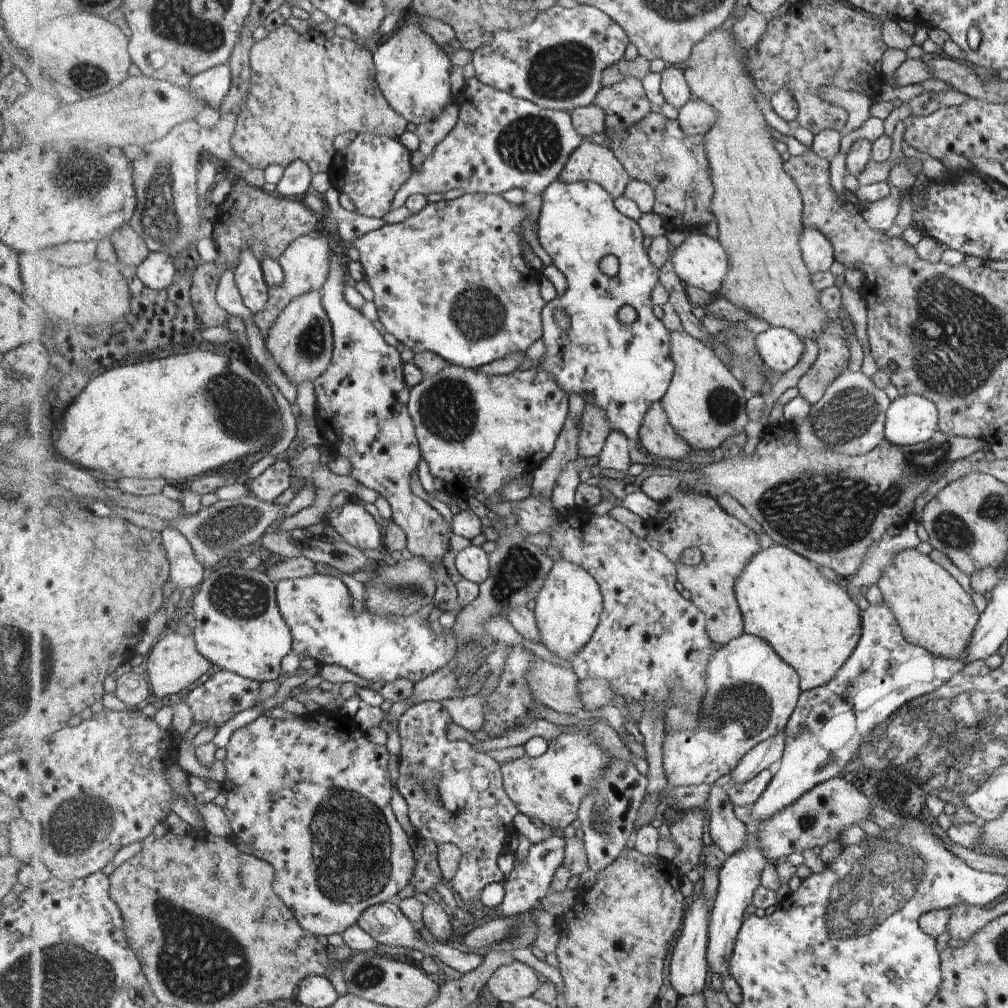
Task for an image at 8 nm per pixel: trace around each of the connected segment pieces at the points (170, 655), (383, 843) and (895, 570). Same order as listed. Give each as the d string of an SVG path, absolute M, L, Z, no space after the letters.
M172 629L170 633L162 636L153 644L146 662L145 673L150 681L153 697L162 699L163 696L177 694L181 690L185 690L195 680L199 680L203 674L207 674L211 670L211 664L212 662L209 662L205 656L197 652L197 645L192 632L185 636L185 634L179 634Z
M318 711L307 712L301 717L292 719L269 718L265 713L251 724L238 728L233 732L226 748L224 758L227 776L223 788L220 788L225 796L225 805L222 807L225 816L229 818L229 826L233 838L245 842L251 850L251 854L266 860L275 868L275 890L285 901L285 904L294 911L294 915L303 928L315 935L329 936L329 934L343 934L348 928L358 924L360 916L367 908L394 900L395 896L405 890L411 884L411 878L415 874L415 847L399 820L393 814L391 808L391 796L393 796L393 782L391 782L390 752L385 745L374 744L367 740L365 731L359 726L354 717L344 711Z
M915 548L899 550L883 568L875 585L885 606L898 621L900 634L906 641L935 656L965 660L967 644L970 644L977 626L978 613L969 594L942 565L935 564L929 555L919 554Z

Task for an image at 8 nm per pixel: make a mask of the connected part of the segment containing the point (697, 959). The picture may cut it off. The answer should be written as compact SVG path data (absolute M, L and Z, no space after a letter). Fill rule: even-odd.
M697 889L699 897L691 903L687 909L687 918L685 918L682 931L672 950L672 959L670 960L670 982L672 988L679 996L691 996L697 993L703 993L709 985L709 963L707 952L709 948L709 926L712 909L709 908L707 900L701 895L702 891Z

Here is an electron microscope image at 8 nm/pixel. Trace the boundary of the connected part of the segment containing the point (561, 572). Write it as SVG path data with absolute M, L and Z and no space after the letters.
M562 558L549 571L535 601L534 613L541 632L539 641L553 654L571 661L589 644L602 618L604 598L599 582L583 566Z

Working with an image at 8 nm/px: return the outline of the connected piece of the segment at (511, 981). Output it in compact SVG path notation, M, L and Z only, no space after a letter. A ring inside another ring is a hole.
M515 961L498 968L486 986L501 1005L510 1007L523 998L531 997L541 988L542 983L542 977L531 966Z

